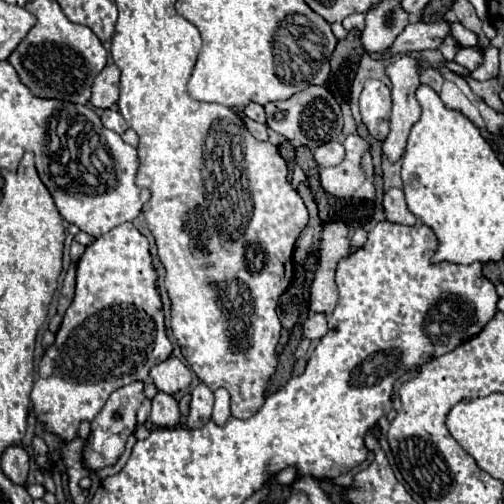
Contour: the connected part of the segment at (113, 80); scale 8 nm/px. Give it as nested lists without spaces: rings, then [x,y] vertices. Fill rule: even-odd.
[[[115,64],[105,66],[95,82],[93,82],[93,96],[91,104],[95,108],[111,108],[119,98],[119,68]]]

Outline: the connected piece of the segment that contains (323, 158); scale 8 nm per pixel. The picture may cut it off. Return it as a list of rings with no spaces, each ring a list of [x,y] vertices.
[[[331,140],[331,142],[325,142],[321,144],[317,150],[315,150],[315,160],[321,168],[327,168],[327,166],[337,166],[339,162],[343,162],[343,146],[337,142],[337,140]]]

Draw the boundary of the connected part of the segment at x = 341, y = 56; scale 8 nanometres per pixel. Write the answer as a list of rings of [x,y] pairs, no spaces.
[[[351,30],[345,40],[339,40],[331,54],[331,76],[325,84],[339,102],[349,98],[349,84],[357,72],[359,58],[365,54],[359,42],[359,30]]]

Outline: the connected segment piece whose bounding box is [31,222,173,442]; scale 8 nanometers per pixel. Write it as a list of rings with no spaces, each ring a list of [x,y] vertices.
[[[125,222],[87,246],[77,264],[77,288],[55,342],[39,362],[39,380],[31,390],[33,412],[45,430],[69,442],[83,420],[91,422],[111,392],[135,380],[147,380],[149,370],[167,360],[173,346],[165,332],[161,298],[155,288],[155,268],[147,238]]]

